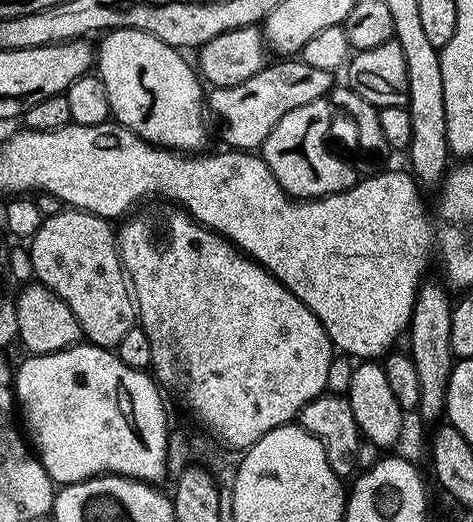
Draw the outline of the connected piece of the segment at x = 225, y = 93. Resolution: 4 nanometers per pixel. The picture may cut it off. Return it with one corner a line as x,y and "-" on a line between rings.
284,57
276,62
280,63
269,62
258,73
254,73
254,77
233,87
215,88
207,96
206,107
211,122
212,119
216,122
216,127
220,130
221,137
229,143
229,148
259,148
277,121
286,117
286,113
302,105
310,105
310,101
325,98
333,90
333,72
314,69
314,65
306,65
300,57

